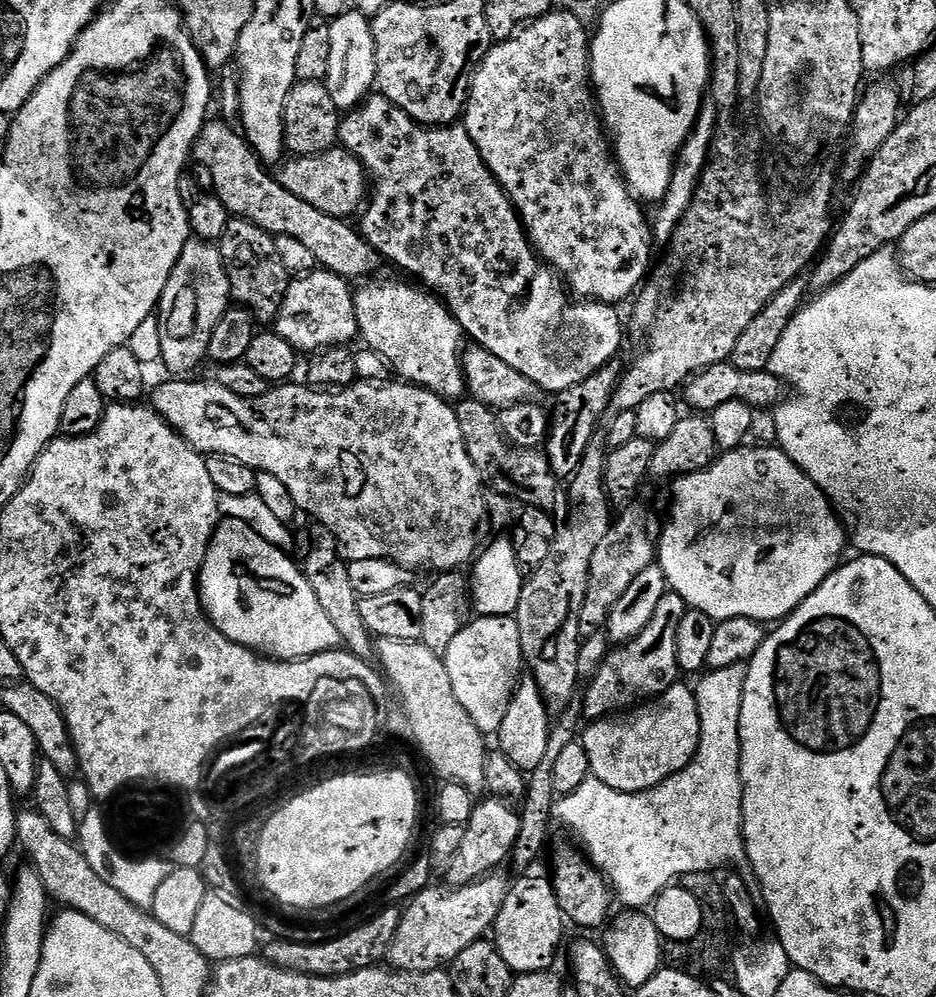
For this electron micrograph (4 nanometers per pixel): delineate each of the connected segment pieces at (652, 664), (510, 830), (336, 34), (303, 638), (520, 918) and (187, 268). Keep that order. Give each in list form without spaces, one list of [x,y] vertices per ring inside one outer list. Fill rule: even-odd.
[[[668,591],[662,598],[662,602],[658,602],[658,610],[654,610],[654,618],[650,618],[646,630],[642,630],[642,634],[638,634],[627,644],[621,644],[615,650],[609,651],[608,657],[602,662],[602,666],[587,685],[589,688],[584,700],[582,696],[582,712],[589,721],[603,720],[613,714],[631,710],[660,696],[666,690],[670,690],[672,684],[677,683],[681,675],[678,666],[678,622],[682,622],[685,611],[684,599],[678,593]]]
[[[497,798],[487,799],[481,799],[477,803],[474,814],[470,814],[470,822],[463,827],[462,846],[448,871],[447,887],[461,888],[467,884],[473,884],[474,881],[504,866],[500,864],[509,863],[514,850],[514,842],[518,842],[520,812],[512,809],[513,805],[509,801]]]
[[[349,9],[330,22],[330,59],[324,83],[327,93],[341,112],[353,111],[375,87],[377,60],[369,17]]]
[[[221,519],[208,543],[208,552],[198,577],[200,602],[208,613],[208,619],[227,640],[274,660],[305,660],[308,656],[341,647],[338,630],[334,630],[326,610],[322,610],[318,594],[314,594],[303,567],[287,555],[289,553],[285,549],[266,542],[266,538],[259,536],[246,522]]]
[[[521,875],[520,881],[517,884],[515,881],[509,887],[506,902],[502,902],[502,910],[498,910],[494,925],[496,949],[502,958],[506,958],[506,966],[510,966],[516,974],[549,971],[560,952],[560,943],[564,940],[566,919],[559,908],[553,881],[547,875],[532,875]]]
[[[189,239],[185,244],[170,278],[166,282],[166,290],[162,294],[158,305],[158,315],[162,326],[162,354],[160,359],[163,367],[168,367],[172,374],[192,374],[200,363],[205,363],[208,347],[210,346],[210,334],[214,334],[214,326],[222,318],[222,314],[230,307],[230,282],[226,278],[224,263],[220,257],[219,247],[207,240]]]

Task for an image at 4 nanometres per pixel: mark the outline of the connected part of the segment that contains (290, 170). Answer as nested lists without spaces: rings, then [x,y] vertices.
[[[340,146],[326,152],[315,152],[312,156],[285,159],[279,165],[278,179],[283,188],[298,194],[302,202],[310,202],[314,210],[322,210],[322,214],[341,218],[351,217],[351,212],[361,211],[370,188],[370,181],[360,159],[345,152]]]

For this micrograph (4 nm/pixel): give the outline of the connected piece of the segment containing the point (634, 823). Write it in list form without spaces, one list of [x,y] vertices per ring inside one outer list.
[[[735,664],[734,666],[726,666],[725,668],[713,668],[705,671],[699,677],[700,685],[695,685],[696,700],[700,703],[700,738],[698,750],[695,752],[694,758],[687,764],[678,774],[674,774],[670,778],[666,778],[666,782],[662,782],[658,786],[654,786],[645,792],[619,792],[610,786],[606,786],[606,782],[589,778],[586,782],[582,782],[582,786],[578,786],[578,790],[574,790],[568,796],[561,796],[555,801],[554,816],[557,821],[560,820],[588,847],[587,855],[590,857],[592,864],[603,872],[604,876],[611,878],[610,883],[615,899],[620,900],[625,909],[644,910],[655,901],[656,897],[669,887],[670,880],[664,876],[673,876],[679,878],[688,871],[702,871],[715,873],[723,864],[744,864],[746,853],[744,851],[744,815],[742,814],[742,798],[744,797],[744,783],[742,782],[742,774],[740,773],[740,719],[742,718],[742,694],[746,686],[747,667],[744,664]]]

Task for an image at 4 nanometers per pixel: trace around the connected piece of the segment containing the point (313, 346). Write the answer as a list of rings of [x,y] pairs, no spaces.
[[[323,270],[295,277],[286,290],[282,310],[274,321],[274,330],[300,354],[316,354],[321,350],[351,345],[351,340],[357,339],[360,326],[356,317],[356,298],[349,281]]]

